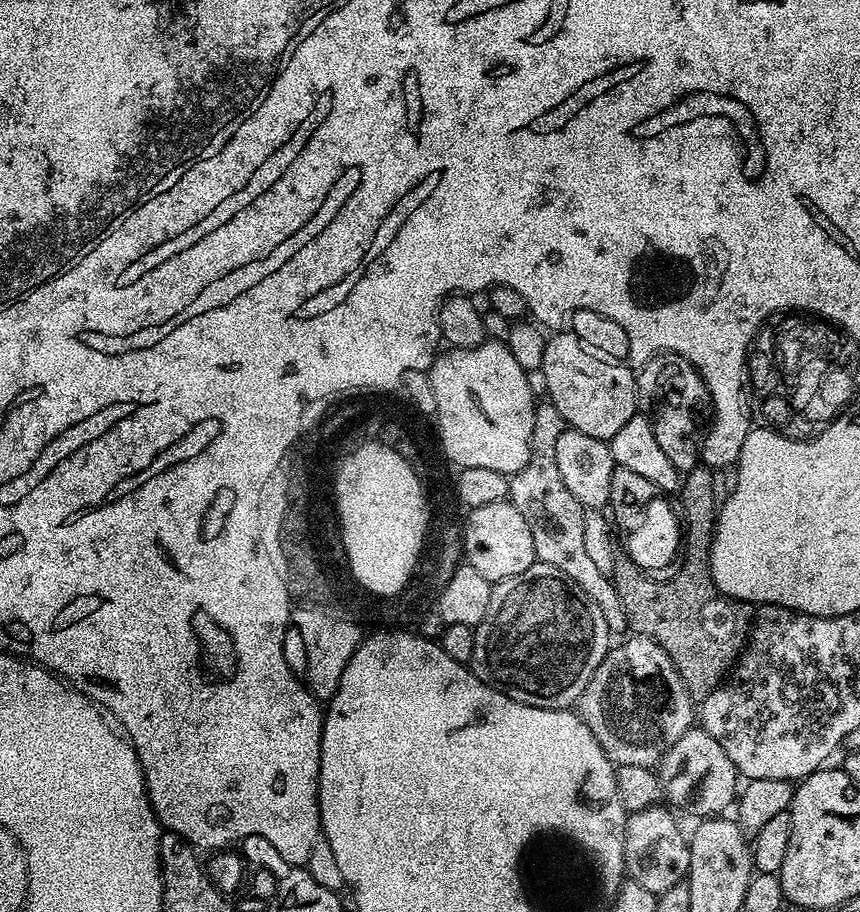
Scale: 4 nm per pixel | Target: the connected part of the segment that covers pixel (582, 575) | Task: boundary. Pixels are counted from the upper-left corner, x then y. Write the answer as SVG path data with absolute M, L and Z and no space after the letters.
M551 402L537 403L534 410L534 434L530 442L530 458L522 470L511 473L508 482L508 500L526 518L526 526L530 526L530 534L534 534L534 550L536 559L541 564L554 566L554 570L562 570L570 582L578 582L586 595L602 610L602 618L606 618L609 633L627 633L630 617L624 608L622 598L618 598L618 590L612 584L612 577L601 574L590 559L584 540L584 505L566 490L566 482L562 482L562 474L558 470L558 438L562 438L565 430L562 414Z

